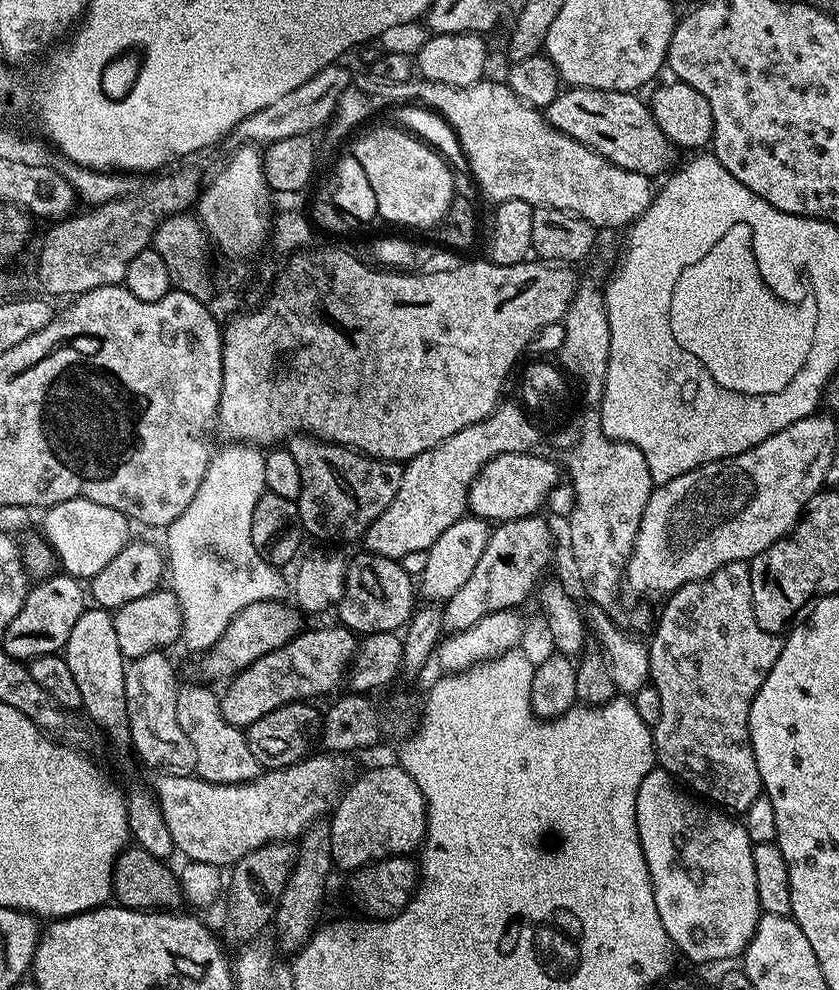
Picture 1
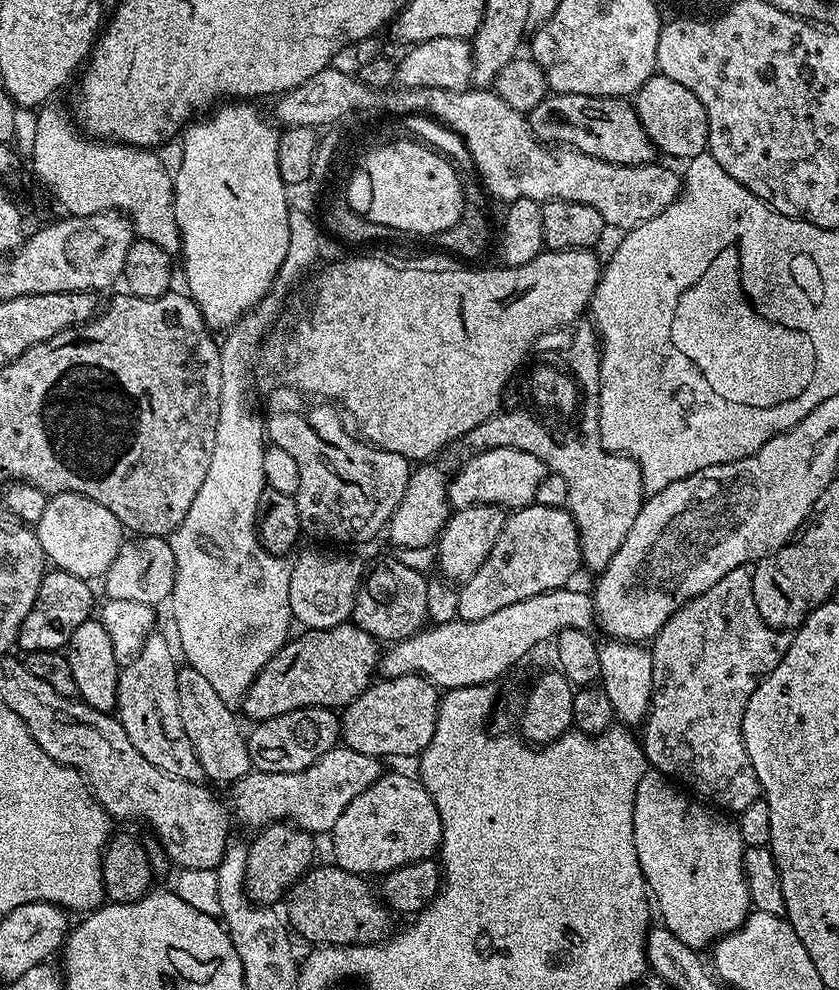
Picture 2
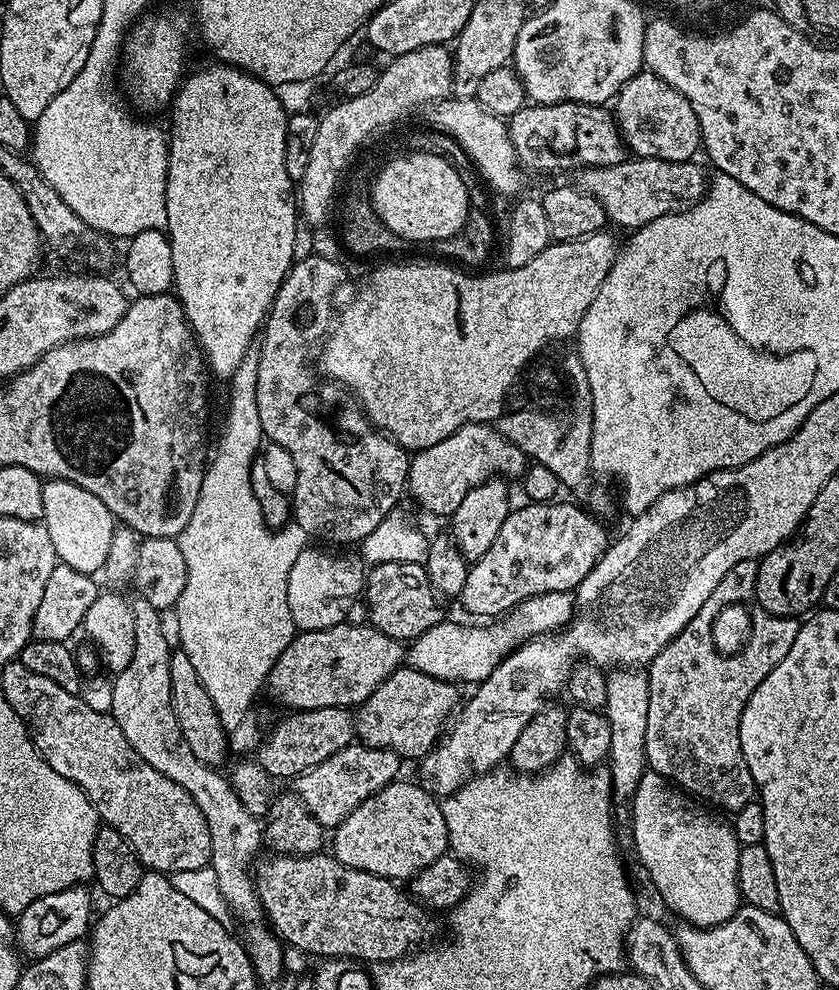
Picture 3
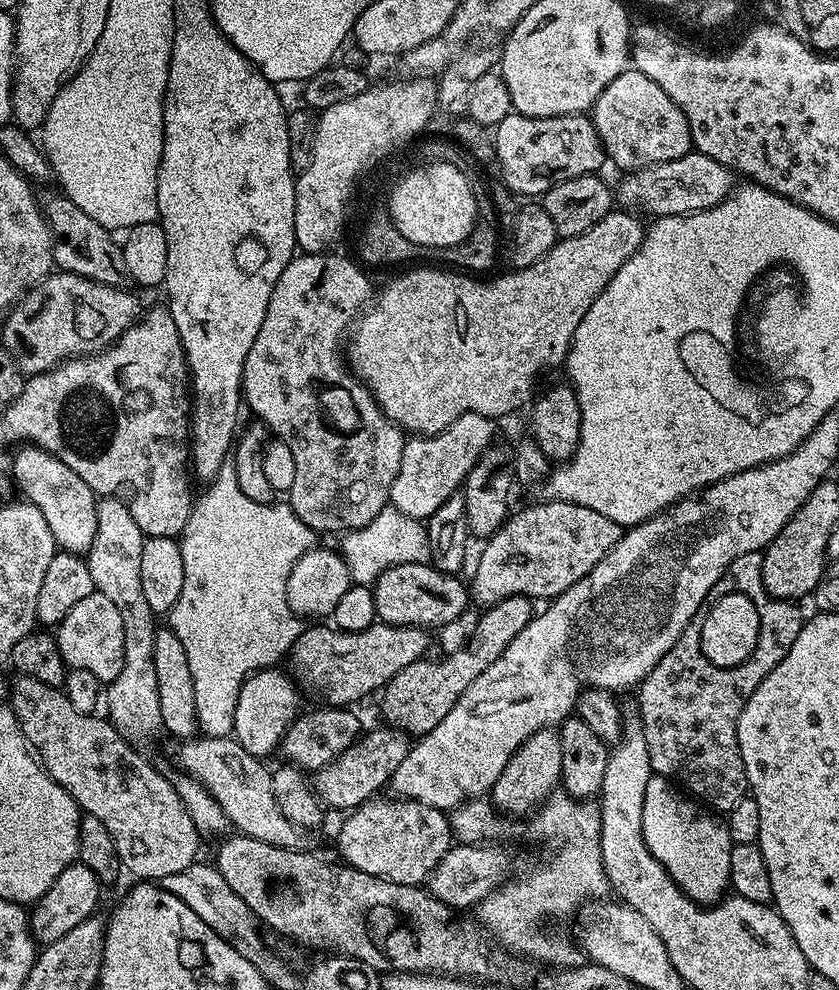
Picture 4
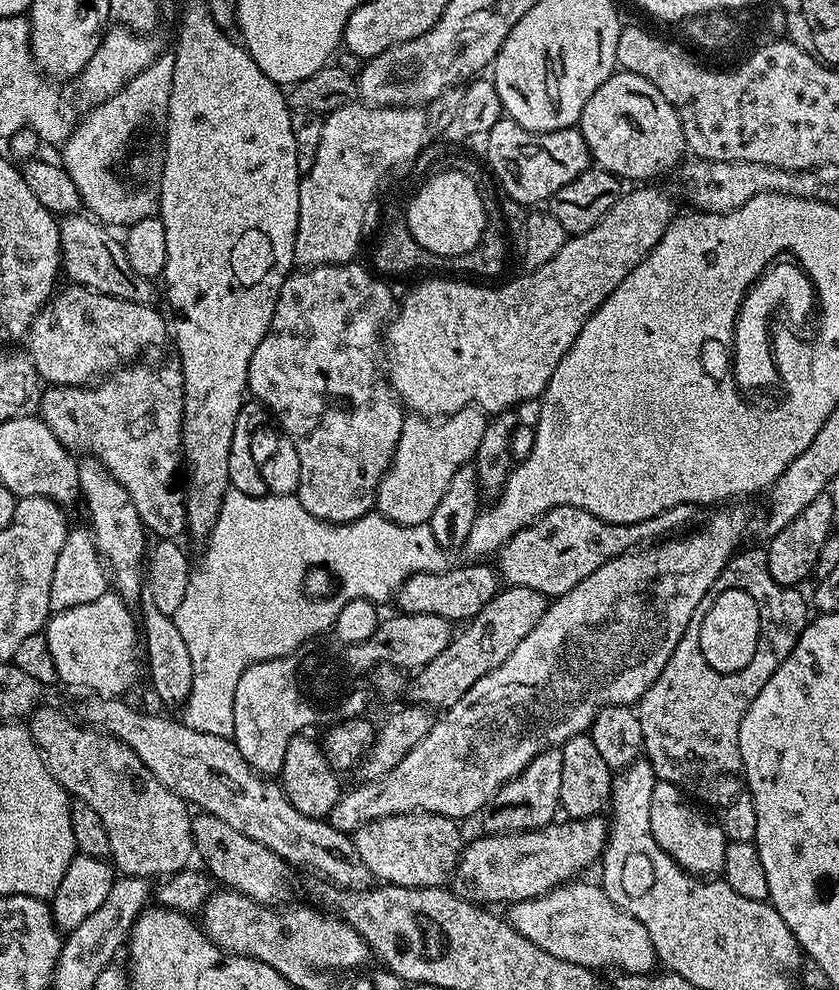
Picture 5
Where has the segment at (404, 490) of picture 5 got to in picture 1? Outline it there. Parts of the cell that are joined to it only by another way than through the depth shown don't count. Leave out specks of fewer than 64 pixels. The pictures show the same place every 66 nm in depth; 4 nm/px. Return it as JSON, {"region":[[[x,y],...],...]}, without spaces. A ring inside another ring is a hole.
{"region":[[[507,452],[484,467],[470,486],[468,512],[489,522],[537,515],[547,505],[548,495],[561,480],[562,472],[557,461],[531,456],[528,452]]]}

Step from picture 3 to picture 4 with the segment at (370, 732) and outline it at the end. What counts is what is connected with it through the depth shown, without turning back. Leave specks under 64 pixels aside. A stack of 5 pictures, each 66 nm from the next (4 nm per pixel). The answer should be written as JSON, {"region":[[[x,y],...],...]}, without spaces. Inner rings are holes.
{"region":[[[511,596],[502,602],[485,607],[483,612],[484,617],[476,624],[476,633],[468,640],[468,648],[460,648],[457,652],[442,657],[441,660],[425,658],[418,662],[410,662],[410,666],[406,666],[406,670],[398,670],[398,674],[394,674],[394,678],[390,678],[390,682],[382,689],[384,701],[380,704],[381,710],[384,711],[383,723],[385,725],[403,730],[412,738],[419,738],[430,730],[434,730],[434,726],[438,726],[438,722],[442,722],[442,718],[446,718],[446,714],[450,714],[450,710],[454,710],[454,702],[458,702],[458,698],[462,698],[462,694],[466,694],[466,686],[470,686],[470,682],[474,682],[474,678],[478,678],[478,674],[482,674],[482,670],[486,670],[486,666],[494,663],[502,654],[502,650],[506,650],[506,646],[510,642],[514,642],[516,635],[532,621],[534,604],[527,596]]]}

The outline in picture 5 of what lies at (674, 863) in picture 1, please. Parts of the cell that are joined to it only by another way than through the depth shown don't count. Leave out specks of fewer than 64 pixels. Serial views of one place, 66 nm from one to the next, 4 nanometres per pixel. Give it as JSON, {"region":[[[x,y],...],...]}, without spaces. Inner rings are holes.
{"region":[[[657,780],[654,794],[650,794],[650,830],[654,834],[654,842],[673,856],[687,872],[701,878],[712,878],[723,869],[726,858],[726,846],[729,840],[719,823],[699,812],[695,803],[686,799],[685,793],[665,780]]]}

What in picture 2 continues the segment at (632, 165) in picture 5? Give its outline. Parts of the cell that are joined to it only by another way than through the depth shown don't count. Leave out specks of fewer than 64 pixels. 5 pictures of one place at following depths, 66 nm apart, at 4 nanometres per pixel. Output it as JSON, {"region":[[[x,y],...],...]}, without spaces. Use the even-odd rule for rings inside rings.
{"region":[[[653,74],[634,93],[634,107],[638,114],[638,122],[642,122],[642,130],[646,130],[657,153],[664,155],[665,152],[668,156],[677,156],[680,162],[687,162],[707,149],[706,110],[702,102],[698,102],[694,90],[686,90],[682,82],[674,82],[674,78]]]}

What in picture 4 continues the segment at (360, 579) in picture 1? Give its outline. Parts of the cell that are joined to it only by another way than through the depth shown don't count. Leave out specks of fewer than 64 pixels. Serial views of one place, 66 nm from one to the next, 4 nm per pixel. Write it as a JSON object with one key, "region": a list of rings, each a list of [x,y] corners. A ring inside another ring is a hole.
{"region":[[[431,563],[399,564],[387,568],[379,576],[371,591],[377,621],[394,626],[414,626],[425,630],[452,624],[470,605],[470,588],[456,574],[439,572]]]}

